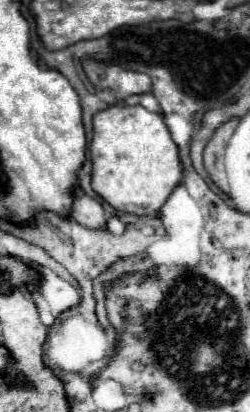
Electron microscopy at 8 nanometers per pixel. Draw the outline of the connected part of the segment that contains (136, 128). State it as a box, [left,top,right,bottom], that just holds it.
[90,105,182,215]

